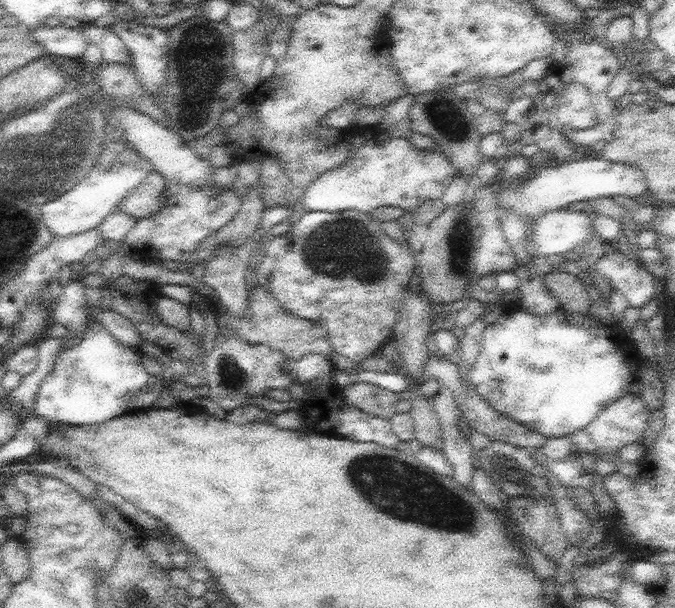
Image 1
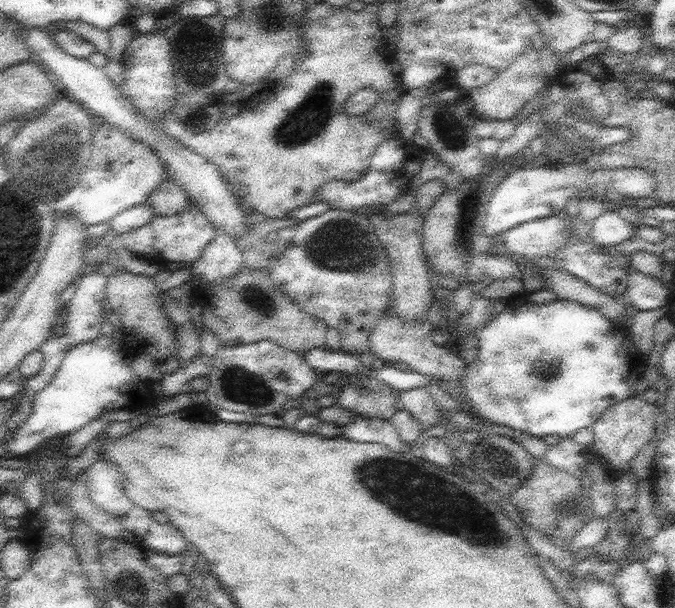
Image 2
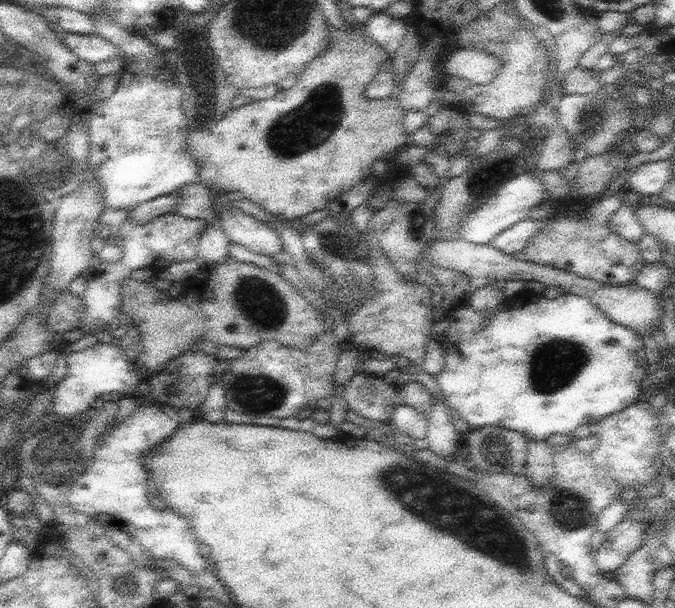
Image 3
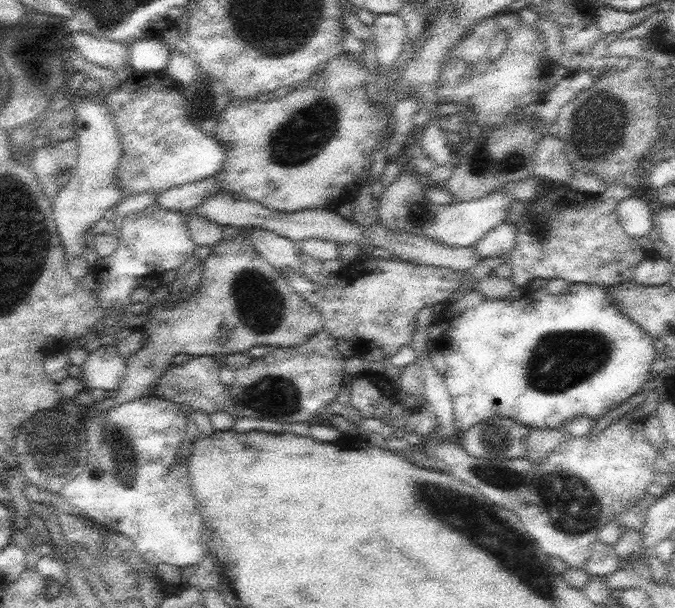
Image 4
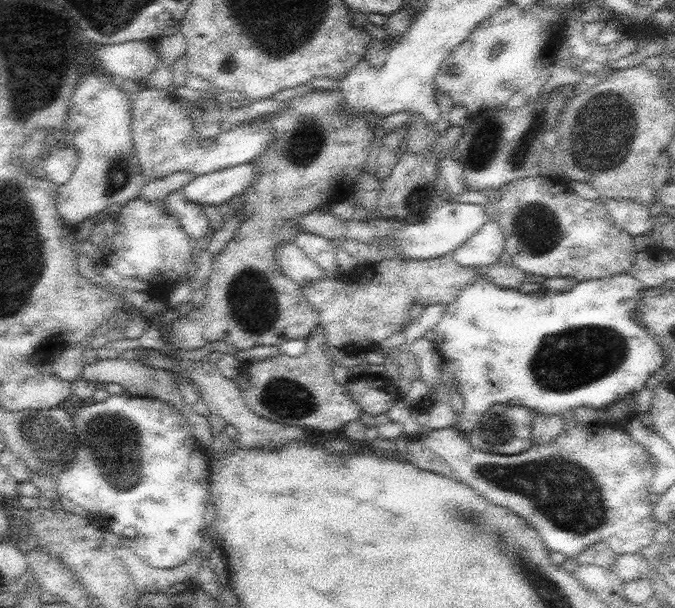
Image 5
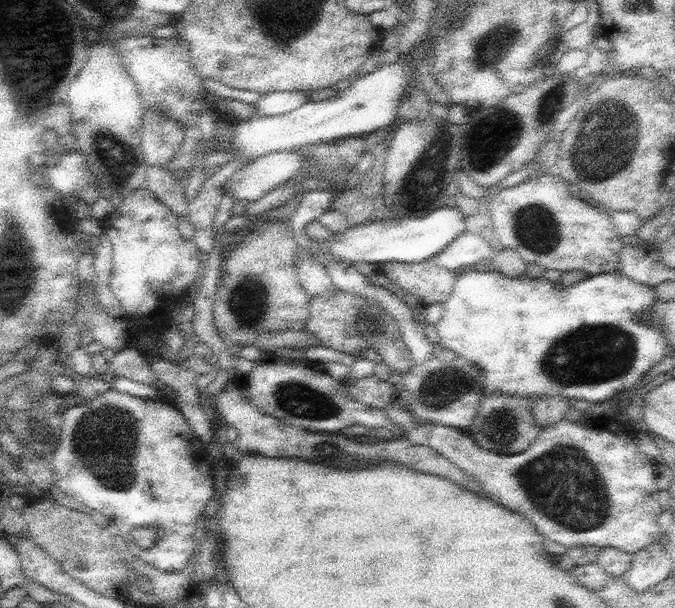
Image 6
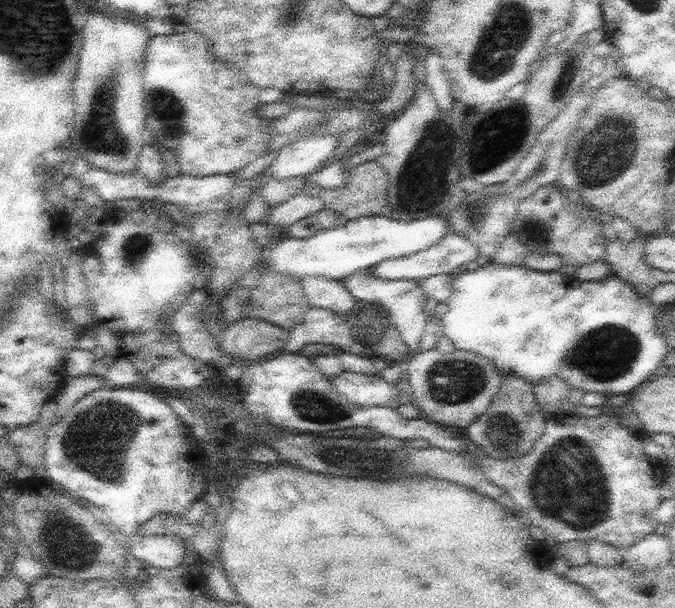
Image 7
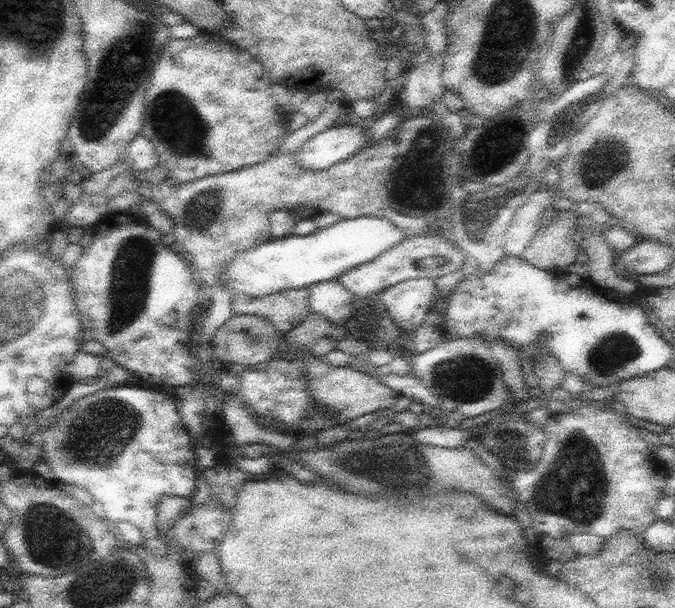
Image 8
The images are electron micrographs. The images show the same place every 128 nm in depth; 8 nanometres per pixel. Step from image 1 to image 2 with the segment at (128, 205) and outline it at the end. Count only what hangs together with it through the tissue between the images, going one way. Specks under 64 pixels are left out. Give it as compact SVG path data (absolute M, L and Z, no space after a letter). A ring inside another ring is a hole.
M172 179L162 182L148 198L155 216L169 216L185 212L192 204L193 199L184 187L177 185Z

